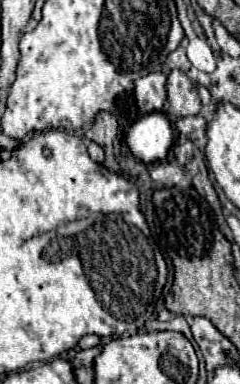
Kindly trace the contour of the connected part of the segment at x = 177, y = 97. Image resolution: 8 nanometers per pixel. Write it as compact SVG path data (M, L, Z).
M173 68L167 78L167 94L171 112L177 116L195 116L201 110L201 98L197 94L197 84L187 78L179 68Z

